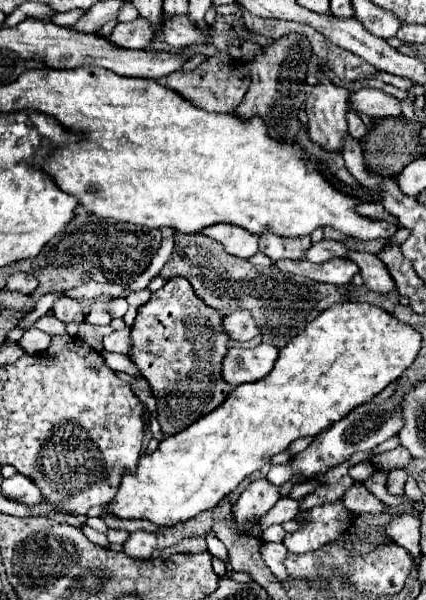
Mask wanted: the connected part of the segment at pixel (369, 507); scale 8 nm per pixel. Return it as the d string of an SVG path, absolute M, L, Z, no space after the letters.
M356 482L352 488L348 488L340 500L342 500L344 508L352 514L364 514L364 512L378 514L386 508L386 504L380 502L372 492L368 492L364 488L364 484L360 484L360 482Z

